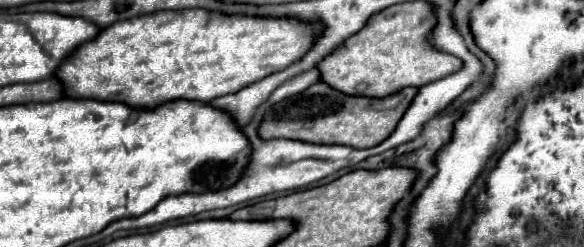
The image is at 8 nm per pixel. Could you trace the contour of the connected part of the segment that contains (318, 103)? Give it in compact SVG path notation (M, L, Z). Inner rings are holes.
M320 81L308 87L304 93L288 97L278 105L274 105L266 113L258 133L264 139L284 137L284 139L300 139L320 145L350 145L356 149L374 147L392 135L396 123L400 123L404 111L410 107L416 93L418 87L406 87L384 99L354 97L354 95L344 95L342 91L336 91L328 87L324 81Z

